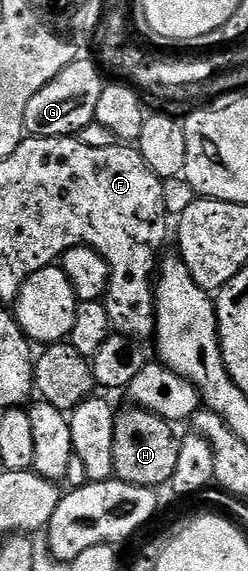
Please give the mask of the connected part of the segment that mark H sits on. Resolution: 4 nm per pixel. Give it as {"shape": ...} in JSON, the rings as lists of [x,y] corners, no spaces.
{"shape":[[[129,407],[114,418],[114,438],[112,439],[112,463],[114,477],[136,487],[157,490],[158,485],[169,486],[176,471],[179,434],[174,434],[175,426],[148,411]]]}

